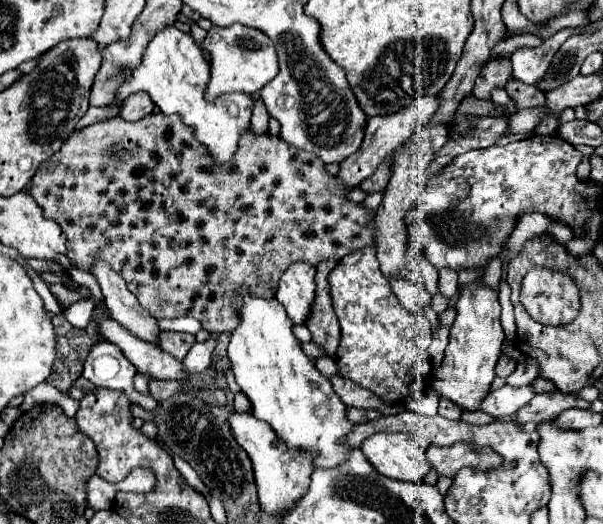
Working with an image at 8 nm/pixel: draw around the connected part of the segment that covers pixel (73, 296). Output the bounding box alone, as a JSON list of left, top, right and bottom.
[48,284,91,308]

